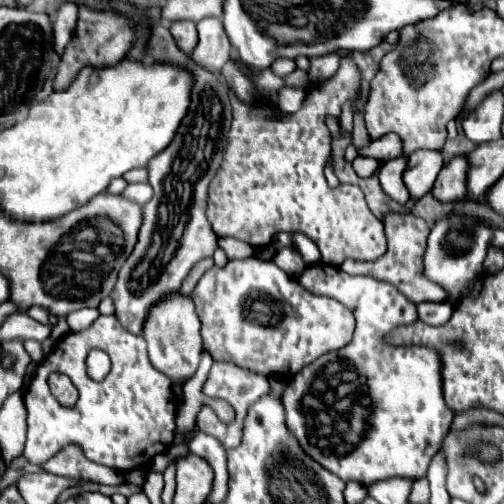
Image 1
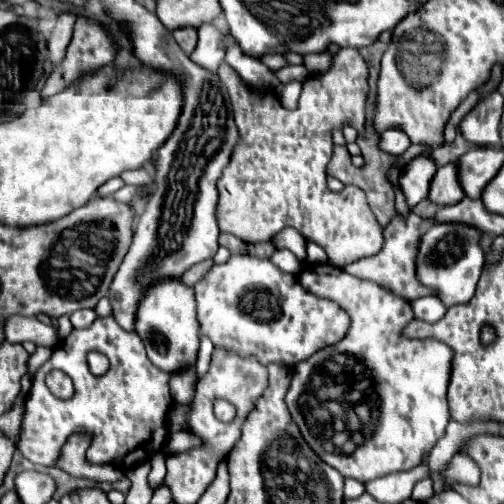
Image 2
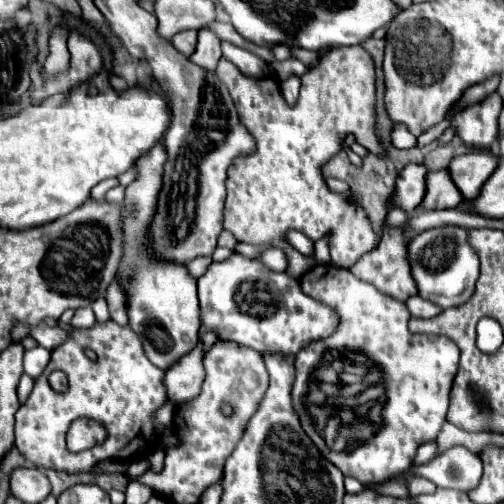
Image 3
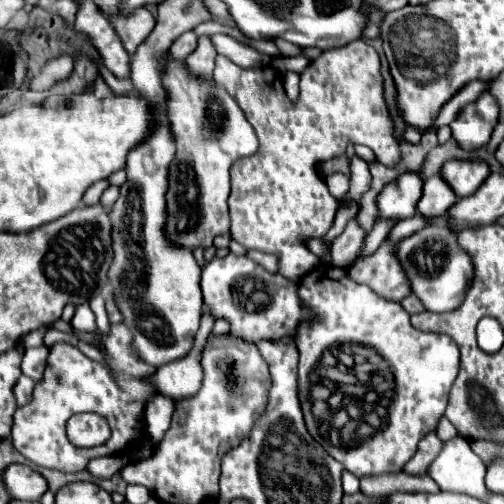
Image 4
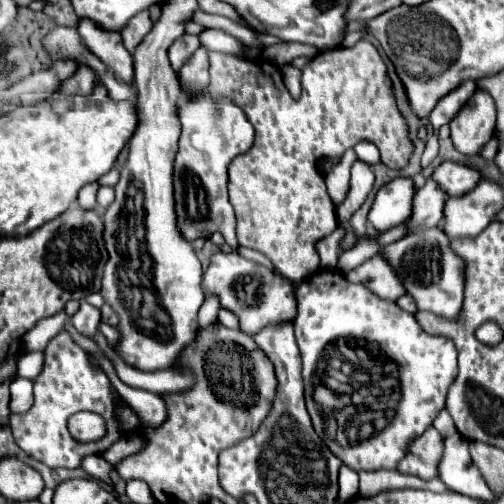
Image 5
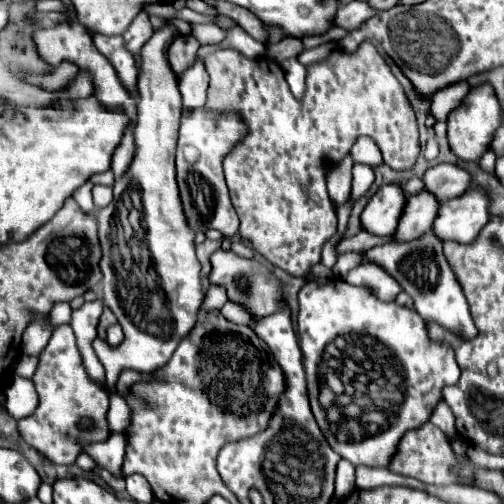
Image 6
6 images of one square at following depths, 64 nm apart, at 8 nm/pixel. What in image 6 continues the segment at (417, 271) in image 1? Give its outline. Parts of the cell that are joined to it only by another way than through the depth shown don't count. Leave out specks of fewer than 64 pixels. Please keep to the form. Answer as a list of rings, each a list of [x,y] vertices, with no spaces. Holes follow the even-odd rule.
[[[362,262],[360,266],[352,268],[352,270],[348,272],[346,282],[352,284],[352,286],[370,288],[370,290],[372,290],[380,300],[384,300],[384,302],[394,300],[394,298],[402,292],[400,284],[398,284],[392,276],[388,276],[380,266],[370,264],[370,262]]]

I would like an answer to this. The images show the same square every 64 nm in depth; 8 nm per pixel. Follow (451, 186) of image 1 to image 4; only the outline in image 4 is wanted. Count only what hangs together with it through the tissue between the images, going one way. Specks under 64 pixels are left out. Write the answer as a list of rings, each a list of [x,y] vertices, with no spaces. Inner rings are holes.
[[[440,174],[424,180],[420,202],[416,204],[418,214],[426,220],[436,220],[446,216],[448,208],[456,202],[456,194],[452,188],[440,178]]]

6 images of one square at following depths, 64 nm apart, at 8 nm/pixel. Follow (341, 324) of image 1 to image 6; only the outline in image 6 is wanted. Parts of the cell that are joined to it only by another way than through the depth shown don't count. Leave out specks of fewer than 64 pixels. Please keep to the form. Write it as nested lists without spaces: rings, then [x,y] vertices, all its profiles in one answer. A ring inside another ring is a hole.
[[[222,248],[212,254],[210,262],[212,262],[212,272],[208,276],[210,282],[226,286],[228,298],[234,300],[234,302],[244,304],[254,314],[254,318],[268,316],[268,314],[276,312],[276,308],[280,308],[280,304],[282,304],[280,300],[284,298],[282,290],[280,290],[280,282],[260,262],[242,258],[242,256],[234,254],[232,250],[222,250]]]

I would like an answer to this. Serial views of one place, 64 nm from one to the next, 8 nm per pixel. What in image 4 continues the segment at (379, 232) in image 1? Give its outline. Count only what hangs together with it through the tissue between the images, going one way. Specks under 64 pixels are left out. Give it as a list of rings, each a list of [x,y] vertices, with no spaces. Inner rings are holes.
[[[356,40],[352,44],[346,44],[342,48],[332,48],[322,52],[300,74],[300,94],[296,102],[288,100],[280,74],[270,66],[262,68],[240,68],[226,56],[216,56],[216,68],[214,68],[214,80],[220,84],[244,110],[248,122],[256,128],[256,136],[260,140],[260,148],[256,154],[240,158],[230,168],[230,218],[232,218],[232,238],[242,244],[244,248],[254,248],[260,252],[276,254],[280,274],[288,280],[300,282],[306,272],[312,272],[316,264],[320,264],[320,258],[314,256],[306,248],[306,238],[322,238],[330,230],[338,200],[334,200],[326,188],[324,176],[322,176],[322,162],[342,156],[346,152],[346,146],[352,144],[364,144],[370,146],[380,164],[396,166],[400,162],[400,138],[394,132],[394,120],[390,116],[388,104],[384,100],[384,78],[380,72],[380,56],[378,52],[366,44],[364,40]],[[355,216],[346,225],[343,233],[334,239],[331,245],[332,260],[356,260],[365,236],[366,232],[359,226]]]

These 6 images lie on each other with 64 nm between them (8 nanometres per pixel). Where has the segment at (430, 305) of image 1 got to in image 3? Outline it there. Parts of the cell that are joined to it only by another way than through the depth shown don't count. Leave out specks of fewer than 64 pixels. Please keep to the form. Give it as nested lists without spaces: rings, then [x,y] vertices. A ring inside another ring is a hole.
[[[412,296],[406,306],[410,308],[410,314],[412,316],[418,316],[418,318],[430,318],[430,316],[436,316],[440,312],[440,308],[436,308],[434,304],[422,300],[420,296]]]

